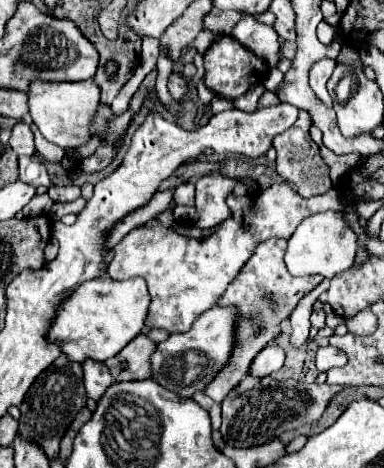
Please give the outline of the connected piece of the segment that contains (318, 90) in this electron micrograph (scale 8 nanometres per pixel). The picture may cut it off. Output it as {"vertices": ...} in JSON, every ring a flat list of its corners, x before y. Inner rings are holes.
{"vertices":[[325,58,325,60,319,60,319,62,311,68,311,72,309,72,309,86,311,86,311,90,313,90,313,92,317,94,317,98,319,98,323,104,327,104,327,106,333,106,333,100,331,100,331,96,327,94,327,88,325,88,325,84,327,84,333,68,335,68,335,60]]}

